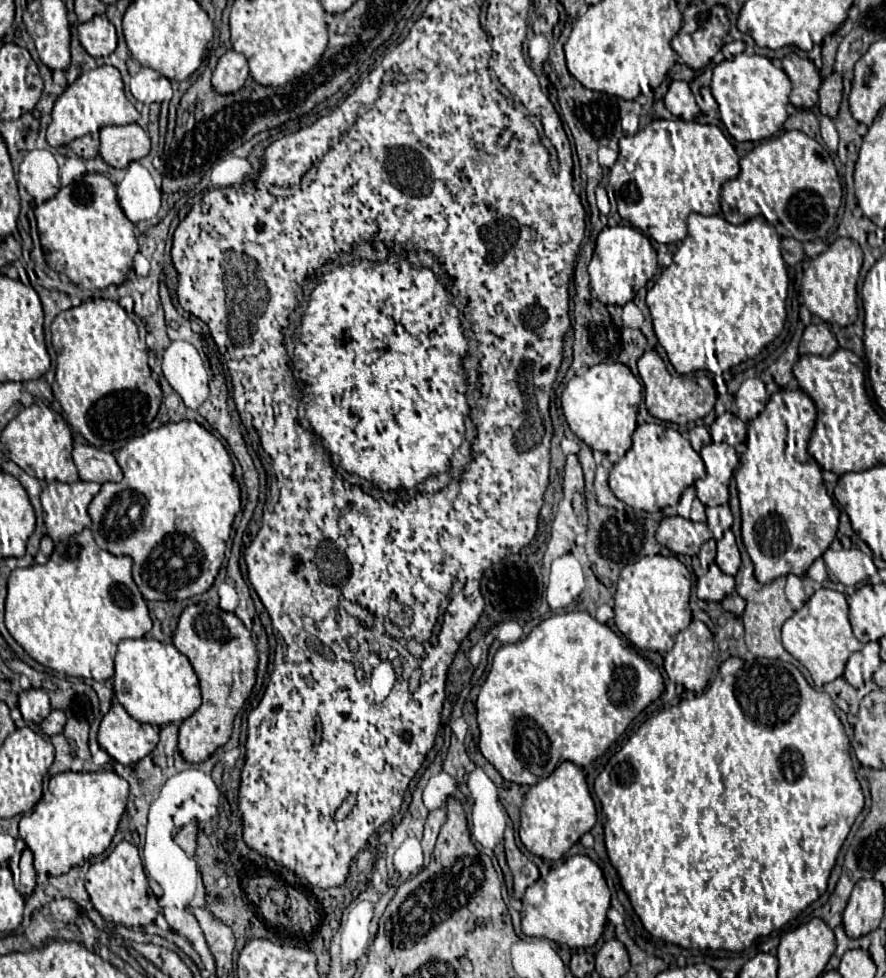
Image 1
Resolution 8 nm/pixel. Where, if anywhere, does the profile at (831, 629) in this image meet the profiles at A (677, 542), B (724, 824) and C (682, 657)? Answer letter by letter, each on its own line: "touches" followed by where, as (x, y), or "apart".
A: apart
B: touches (813, 685)
C: apart

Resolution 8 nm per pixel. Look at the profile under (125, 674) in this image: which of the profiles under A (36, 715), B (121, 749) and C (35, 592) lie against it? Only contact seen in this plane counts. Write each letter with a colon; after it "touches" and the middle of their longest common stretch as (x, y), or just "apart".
A: apart
B: touches (132, 716)
C: touches (117, 650)

